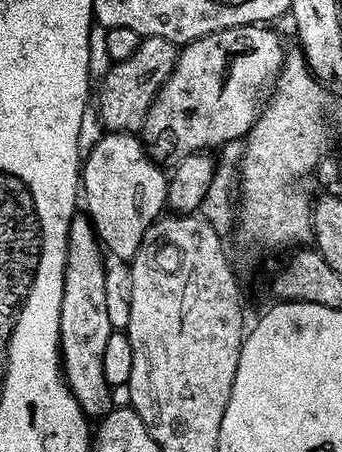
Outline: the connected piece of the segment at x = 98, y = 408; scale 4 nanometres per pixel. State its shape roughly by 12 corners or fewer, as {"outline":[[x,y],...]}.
{"outline":[[71,219],[61,294],[63,378],[84,412],[113,408],[104,249]]}

